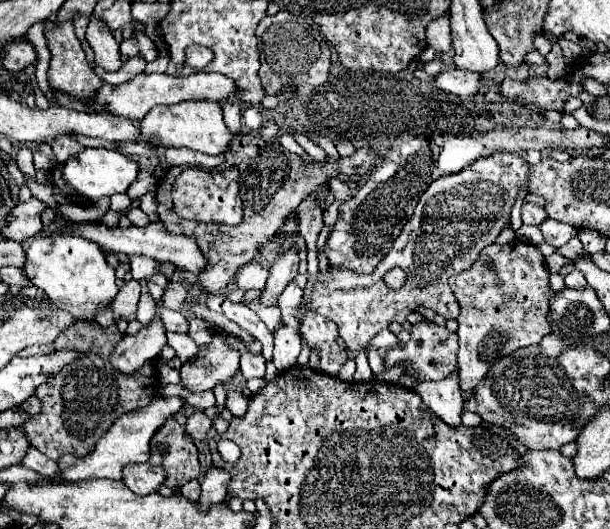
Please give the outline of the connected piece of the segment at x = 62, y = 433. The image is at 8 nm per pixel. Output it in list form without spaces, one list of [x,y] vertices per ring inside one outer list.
[[[76,322],[66,328],[52,346],[32,346],[22,350],[22,356],[30,354],[50,354],[56,350],[80,350],[82,358],[76,358],[72,364],[64,366],[58,374],[52,374],[42,386],[38,386],[36,396],[42,404],[38,414],[28,416],[22,426],[18,426],[28,442],[36,446],[50,460],[58,460],[58,456],[74,454],[86,456],[94,450],[98,438],[114,424],[122,414],[148,406],[160,388],[156,376],[156,360],[144,362],[144,366],[132,374],[124,374],[110,364],[110,352],[122,340],[122,332],[116,324],[108,328],[100,328],[96,322]]]

